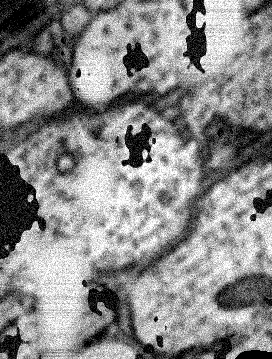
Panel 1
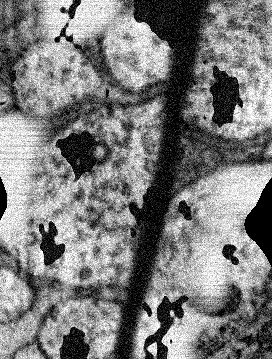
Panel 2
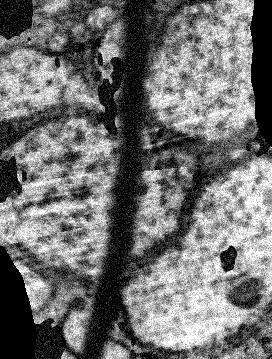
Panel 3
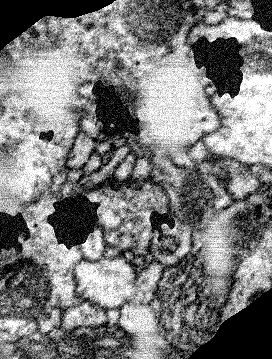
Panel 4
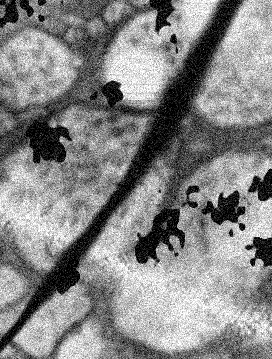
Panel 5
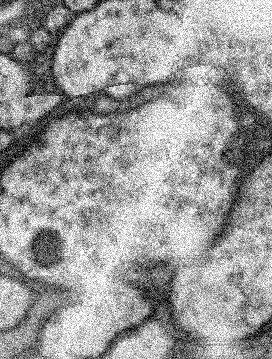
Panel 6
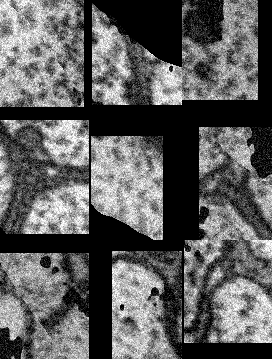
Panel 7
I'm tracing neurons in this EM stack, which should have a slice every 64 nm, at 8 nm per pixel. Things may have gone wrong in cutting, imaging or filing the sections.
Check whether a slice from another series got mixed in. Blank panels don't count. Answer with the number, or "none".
4

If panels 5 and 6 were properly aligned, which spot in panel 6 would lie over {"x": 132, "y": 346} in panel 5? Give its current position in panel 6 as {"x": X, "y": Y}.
{"x": 194, "y": 343}

